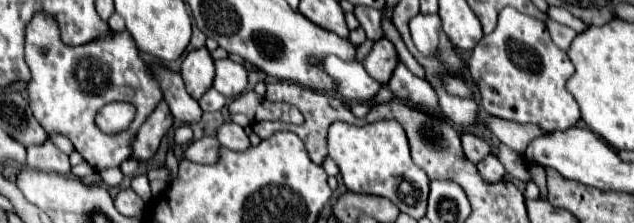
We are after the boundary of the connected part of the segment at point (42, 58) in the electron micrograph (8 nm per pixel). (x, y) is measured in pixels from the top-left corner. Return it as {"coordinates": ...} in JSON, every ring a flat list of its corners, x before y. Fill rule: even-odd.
{"coordinates":[[129,31,113,33,111,39,99,39,83,47,67,47,61,39,45,43,31,39,27,41,25,59,33,75,27,89,31,111,47,133,65,133,95,171,119,167,131,157,131,141,145,119,159,105,163,93,159,91,159,83,155,83,155,75,151,75,151,67,141,59,139,47,135,47],[117,99,133,103,137,107,137,115,129,129,117,135,107,135,97,129,95,113,105,103]]}

